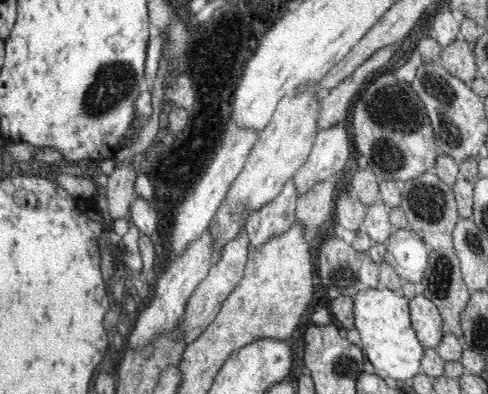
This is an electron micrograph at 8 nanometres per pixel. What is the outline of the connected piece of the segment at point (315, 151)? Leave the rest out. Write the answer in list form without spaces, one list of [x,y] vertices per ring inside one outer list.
[[[346,123],[321,129],[314,137],[314,145],[305,165],[294,175],[298,197],[313,185],[343,171],[350,157],[350,135]]]

